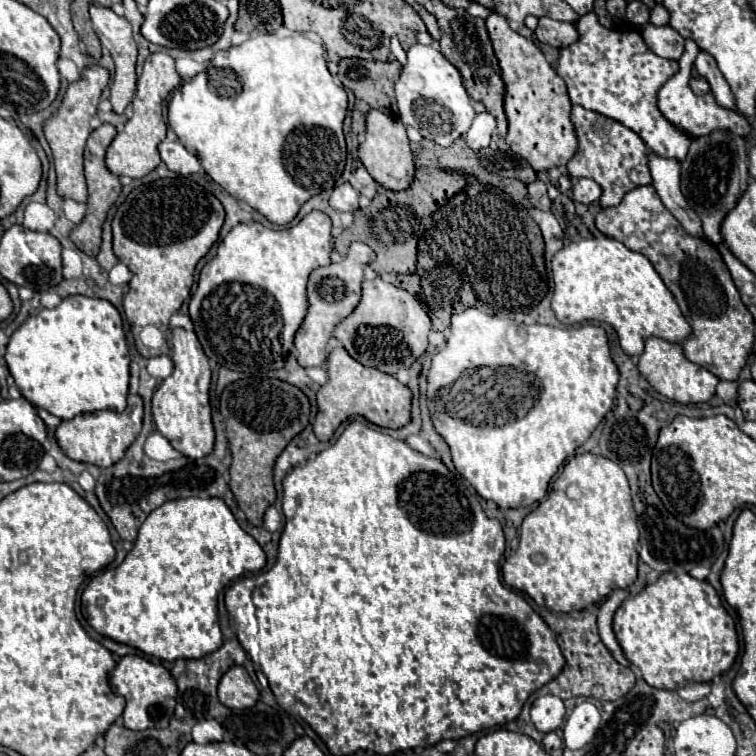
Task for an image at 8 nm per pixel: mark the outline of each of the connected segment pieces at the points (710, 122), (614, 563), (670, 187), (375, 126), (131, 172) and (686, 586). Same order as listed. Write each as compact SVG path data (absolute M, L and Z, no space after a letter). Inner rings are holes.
M686 40L686 50L684 50L684 56L680 58L680 70L670 76L666 80L666 84L658 90L658 108L660 112L664 114L664 118L674 124L680 132L684 132L688 138L700 138L700 136L708 136L710 132L714 130L730 130L738 136L746 136L750 132L750 124L744 116L740 116L738 112L734 110L728 110L728 108L720 108L714 100L714 94L708 92L704 96L696 96L690 86L688 86L688 80L690 80L690 72L692 72L692 66L694 66L694 58L696 54L700 52L698 44L694 40Z
M590 452L574 454L566 462L562 474L554 480L546 500L542 500L524 518L520 526L520 546L510 558L506 558L506 564L502 566L502 576L508 586L526 592L536 604L544 604L552 612L582 610L590 604L604 600L612 592L612 588L632 586L638 570L636 544L636 512L632 508L630 486L624 470L604 456L596 456ZM566 490L576 490L580 494L570 498Z
M646 150L646 158L648 158L648 168L650 168L650 172L652 172L652 178L654 178L652 186L656 188L662 204L678 218L678 222L684 226L684 230L686 230L688 234L704 238L704 234L702 234L702 222L700 222L698 214L686 204L686 200L684 200L684 196L682 196L682 192L680 192L680 162L678 162L676 158L658 156L658 154L654 154L652 150Z
M370 110L366 116L366 140L358 148L358 156L368 174L388 190L406 190L414 180L414 160L406 128L398 118L380 110Z
M154 52L146 58L144 70L138 78L136 96L132 100L132 118L126 122L124 132L116 134L116 138L106 150L106 166L112 174L144 178L160 164L158 144L166 138L167 133L167 122L162 116L162 102L178 84L180 84L180 76L174 68L172 56L165 52Z
M664 572L654 584L648 584L648 586L646 586L644 590L640 590L636 596L626 598L626 600L622 602L622 606L620 606L620 608L616 610L616 614L614 614L614 634L616 634L616 638L618 638L620 646L622 646L622 652L624 652L626 660L628 660L638 672L642 672L642 678L644 678L650 686L654 686L654 688L664 688L664 690L680 690L680 688L682 688L684 684L688 684L688 682L710 682L714 676L726 672L726 670L734 664L734 660L736 660L736 656L738 656L738 634L736 634L736 624L734 624L734 620L732 620L730 614L724 610L720 598L718 598L718 594L716 594L716 590L714 590L706 580L696 580L696 578L692 578L688 572Z

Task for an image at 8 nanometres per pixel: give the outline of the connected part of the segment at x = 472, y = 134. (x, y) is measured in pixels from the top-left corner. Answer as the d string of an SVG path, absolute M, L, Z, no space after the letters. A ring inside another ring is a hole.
M488 112L478 114L478 116L474 118L470 130L466 132L466 142L468 142L468 146L470 146L472 150L476 150L476 152L482 150L482 148L486 148L486 146L490 144L490 136L492 136L494 130L496 130L496 120L494 120L494 116L488 114Z

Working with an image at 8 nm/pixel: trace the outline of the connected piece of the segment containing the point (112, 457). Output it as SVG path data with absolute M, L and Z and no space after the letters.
M128 394L128 406L124 412L100 410L94 414L78 414L72 420L62 420L62 424L56 428L56 440L68 458L106 468L122 458L130 442L138 436L140 428L142 428L142 398L138 394Z

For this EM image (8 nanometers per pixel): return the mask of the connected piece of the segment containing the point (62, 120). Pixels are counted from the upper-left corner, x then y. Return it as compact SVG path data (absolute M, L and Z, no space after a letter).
M88 66L84 70L84 76L66 88L58 112L44 122L44 136L46 136L52 156L54 156L54 168L56 168L56 176L58 176L58 194L62 198L72 198L76 202L86 202L86 198L88 198L84 166L82 166L82 152L84 152L86 140L92 132L90 120L96 114L102 88L108 86L108 80L110 80L110 74L106 68Z

